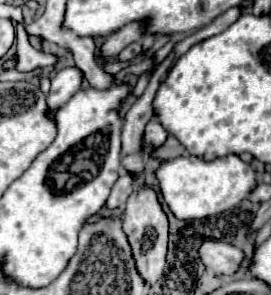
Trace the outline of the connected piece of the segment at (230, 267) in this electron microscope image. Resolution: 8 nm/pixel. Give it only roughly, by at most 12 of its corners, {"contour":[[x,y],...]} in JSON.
{"contour":[[205,240],[201,262],[215,274],[239,272],[245,254],[223,240]]}

